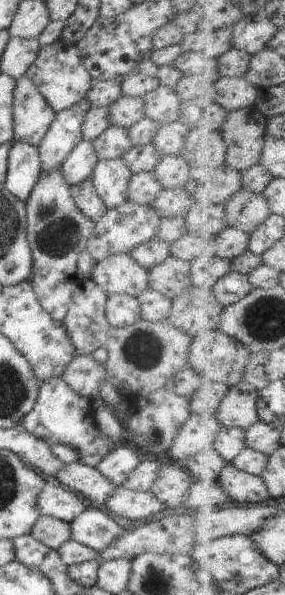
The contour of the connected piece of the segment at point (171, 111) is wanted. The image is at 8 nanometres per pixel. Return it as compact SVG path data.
M159 86L141 99L144 101L144 118L148 117L156 123L170 123L180 115L180 99L166 86Z

